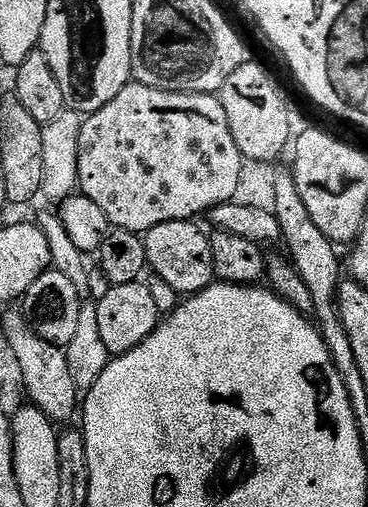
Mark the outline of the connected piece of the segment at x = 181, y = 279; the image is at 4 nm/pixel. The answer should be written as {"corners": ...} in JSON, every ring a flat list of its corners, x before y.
{"corners":[[168,220,144,233,148,267,179,294,202,292,214,283,210,233,193,220]]}

